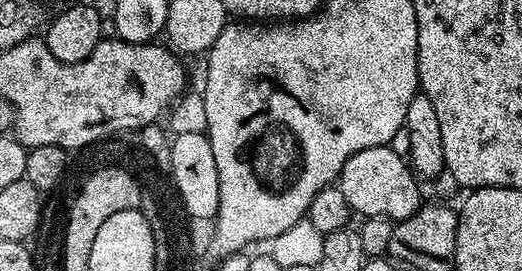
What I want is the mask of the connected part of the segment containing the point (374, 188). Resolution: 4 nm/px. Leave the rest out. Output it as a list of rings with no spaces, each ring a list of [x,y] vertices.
[[[390,145],[356,151],[352,159],[344,163],[336,184],[340,191],[344,191],[344,199],[348,199],[351,210],[355,214],[362,213],[363,218],[386,217],[397,223],[408,219],[424,204],[424,197],[418,190],[419,178],[410,168],[407,158],[403,154],[401,157]]]

